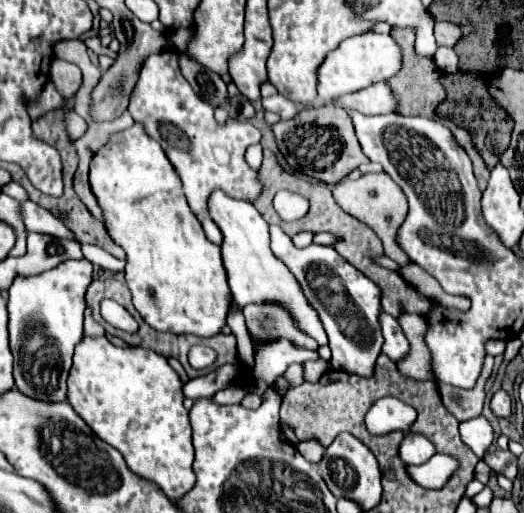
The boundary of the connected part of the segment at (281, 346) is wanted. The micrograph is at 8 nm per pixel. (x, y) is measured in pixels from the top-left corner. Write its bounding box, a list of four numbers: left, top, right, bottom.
[254,339,317,385]

